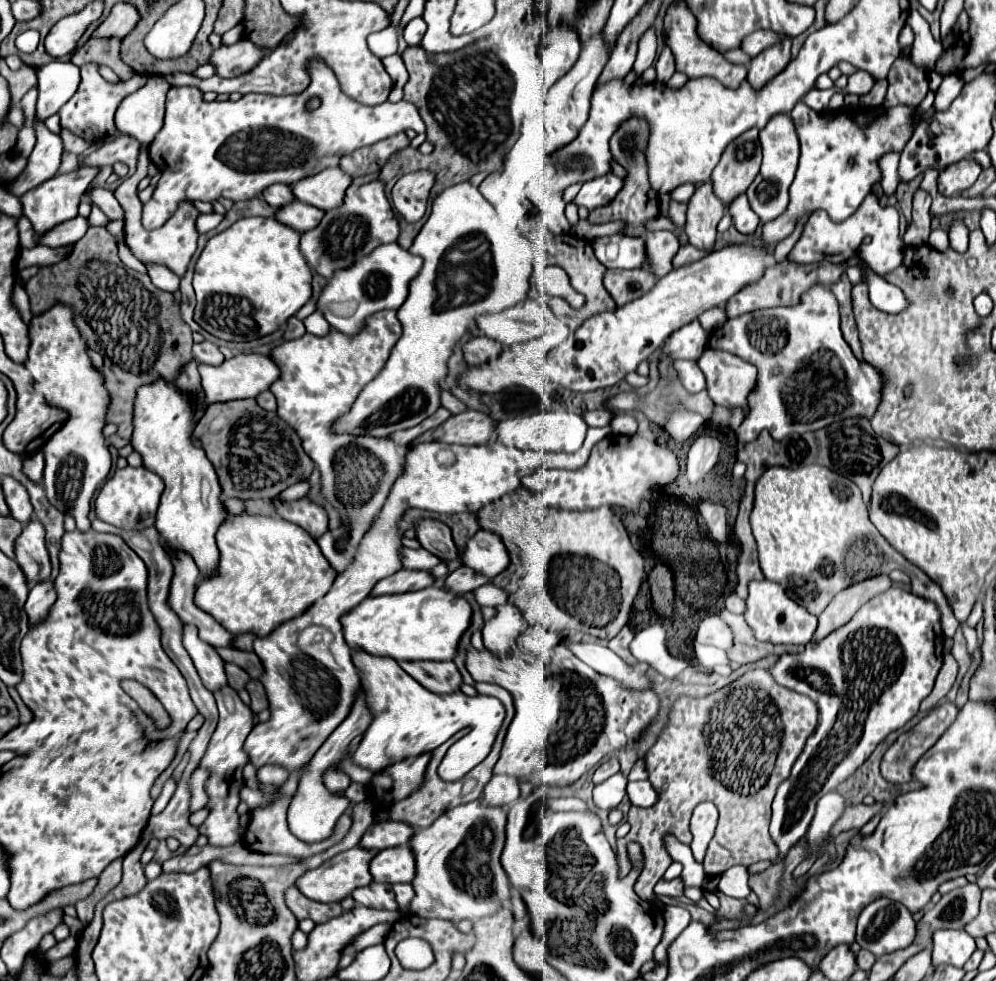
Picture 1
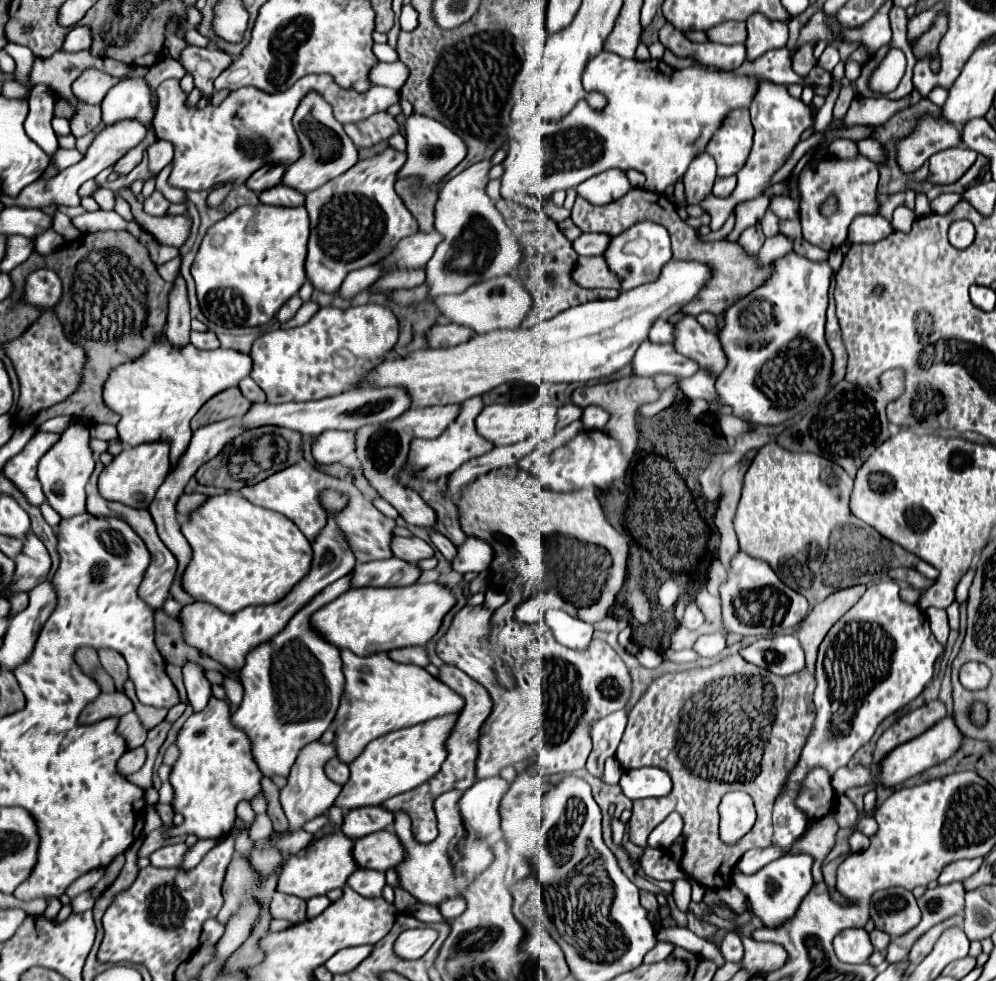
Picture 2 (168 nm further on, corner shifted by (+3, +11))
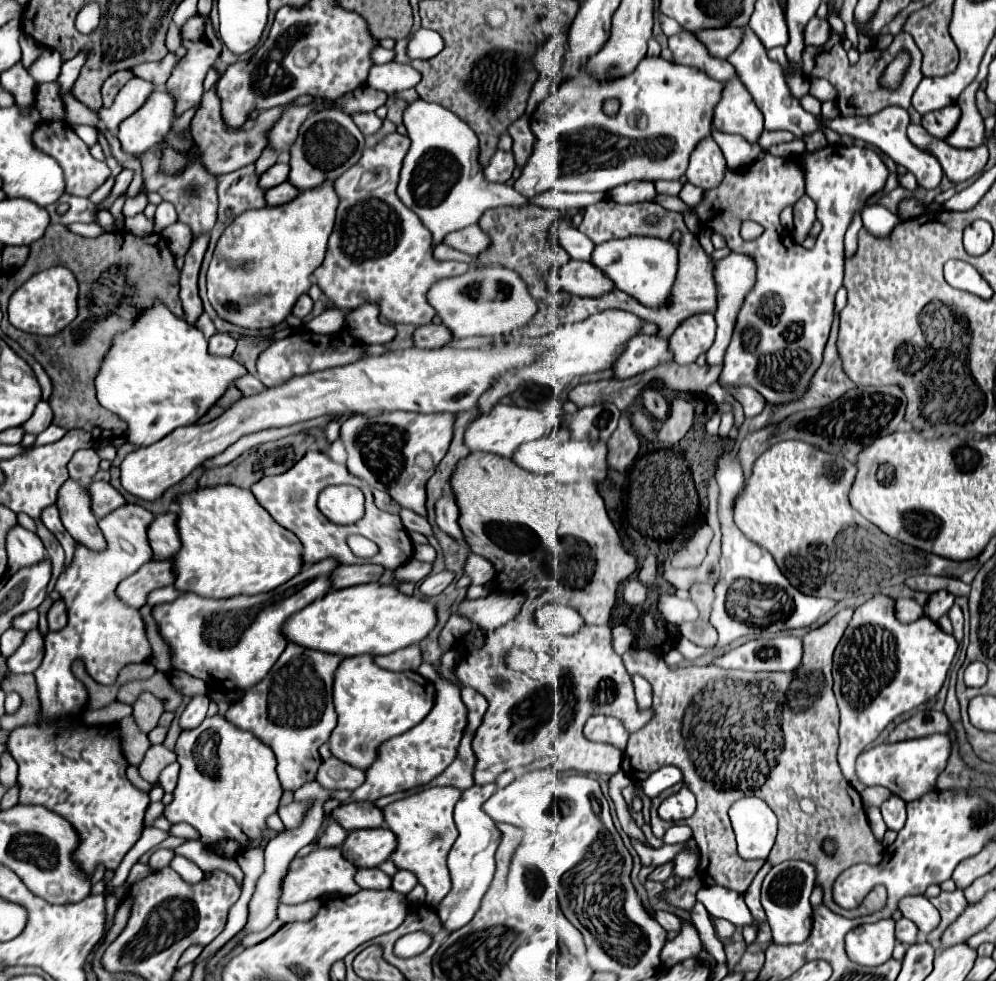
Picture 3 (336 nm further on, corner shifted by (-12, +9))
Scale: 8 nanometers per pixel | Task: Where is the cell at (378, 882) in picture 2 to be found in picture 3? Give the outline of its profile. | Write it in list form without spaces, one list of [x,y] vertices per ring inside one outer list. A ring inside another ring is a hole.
[[[357,867],[355,881],[357,881],[357,885],[361,885],[363,889],[389,889],[389,887],[391,887],[391,877],[385,875],[383,871],[379,871],[379,869]]]

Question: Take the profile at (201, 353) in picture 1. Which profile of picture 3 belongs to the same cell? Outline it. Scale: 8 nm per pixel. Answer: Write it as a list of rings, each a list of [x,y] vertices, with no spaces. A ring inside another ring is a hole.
[[[215,333],[211,339],[209,339],[209,351],[213,355],[223,355],[223,357],[231,357],[233,351],[237,347],[237,341],[231,337],[231,335],[225,335],[225,333]]]

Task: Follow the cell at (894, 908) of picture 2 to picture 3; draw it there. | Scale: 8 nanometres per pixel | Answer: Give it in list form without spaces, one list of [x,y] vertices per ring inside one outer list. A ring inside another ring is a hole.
[[[925,895],[903,897],[903,901],[899,901],[899,909],[903,917],[911,919],[917,925],[921,937],[931,933],[939,925],[939,911],[931,905],[931,901]]]

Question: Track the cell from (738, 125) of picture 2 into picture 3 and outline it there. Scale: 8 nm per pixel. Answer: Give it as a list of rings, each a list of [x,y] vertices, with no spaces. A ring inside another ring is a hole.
[[[739,79],[723,83],[723,93],[713,109],[713,125],[723,133],[737,133],[755,143],[763,131],[763,115]]]

